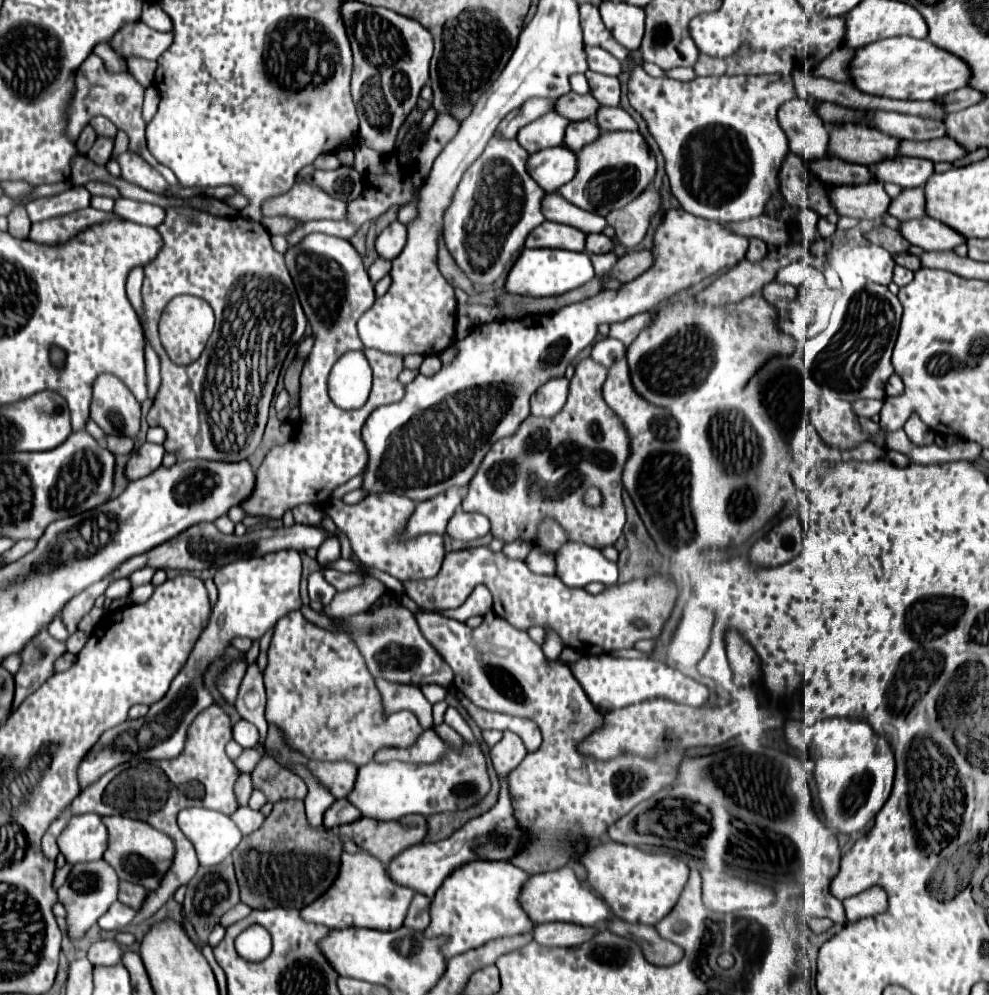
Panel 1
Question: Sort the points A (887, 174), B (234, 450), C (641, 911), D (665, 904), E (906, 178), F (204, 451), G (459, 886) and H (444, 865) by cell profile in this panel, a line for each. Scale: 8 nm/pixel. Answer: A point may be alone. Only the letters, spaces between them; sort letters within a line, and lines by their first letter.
A E
B F
C D
G
H

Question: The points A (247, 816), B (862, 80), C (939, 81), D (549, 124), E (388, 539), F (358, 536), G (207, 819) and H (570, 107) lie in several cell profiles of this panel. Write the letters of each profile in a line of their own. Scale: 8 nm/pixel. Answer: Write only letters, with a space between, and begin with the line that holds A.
A
B C
D
E F
G
H

